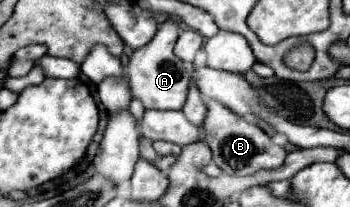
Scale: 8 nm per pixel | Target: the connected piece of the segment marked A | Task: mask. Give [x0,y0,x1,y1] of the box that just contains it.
[127,20,189,110]

